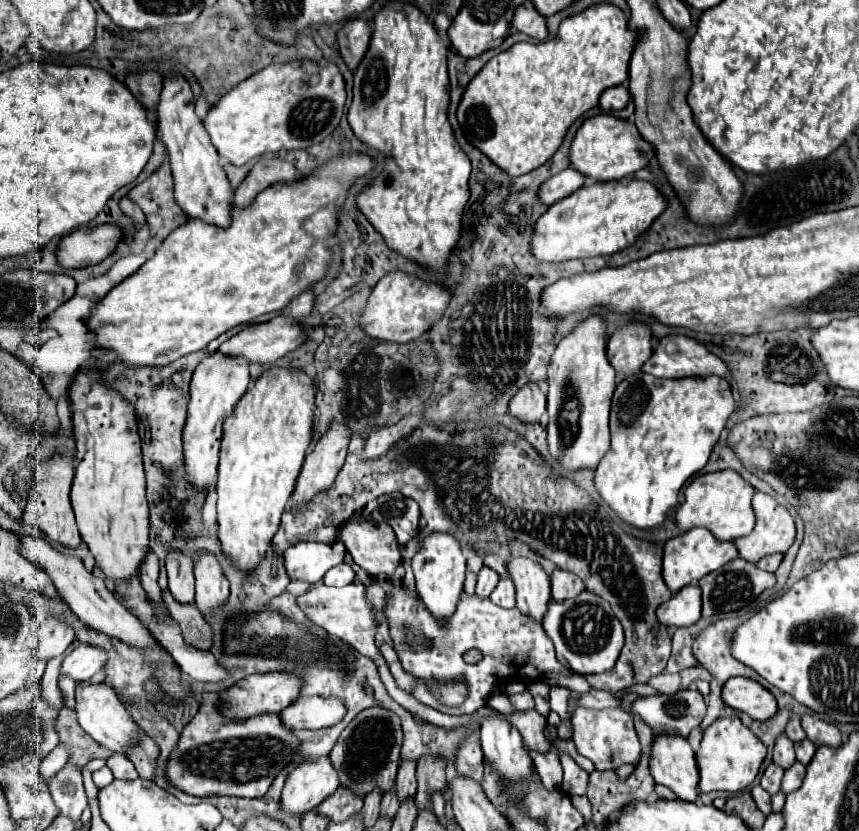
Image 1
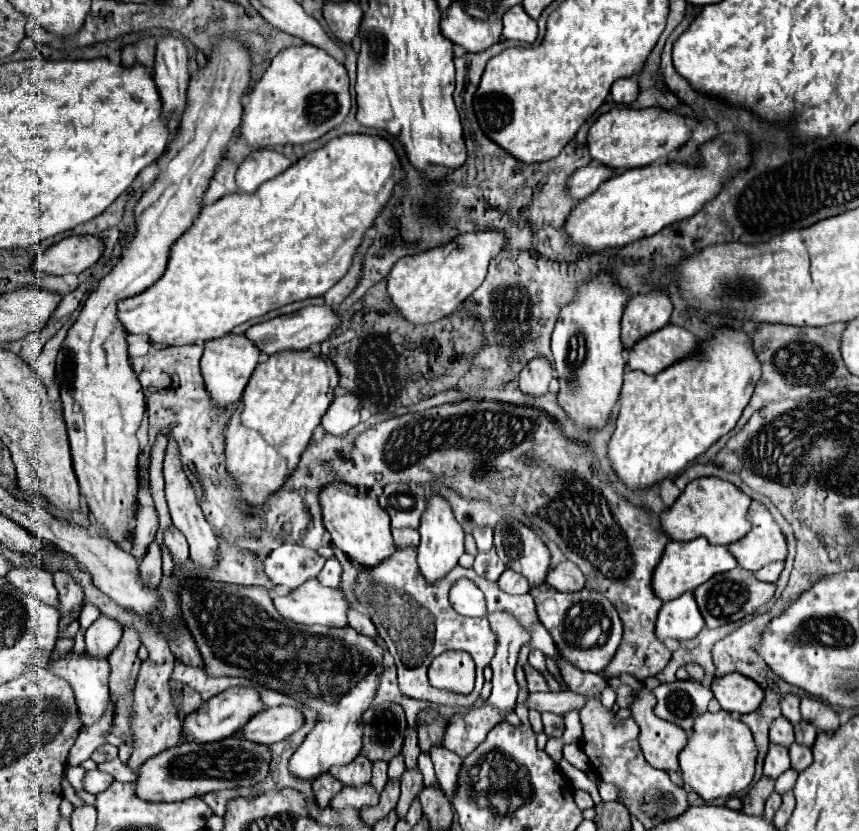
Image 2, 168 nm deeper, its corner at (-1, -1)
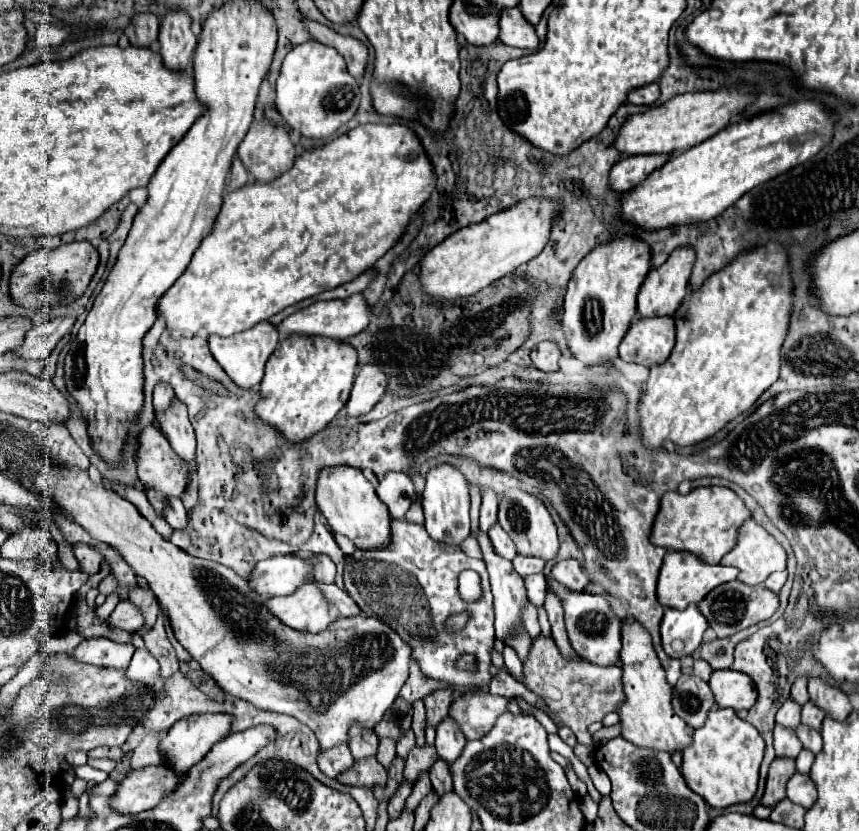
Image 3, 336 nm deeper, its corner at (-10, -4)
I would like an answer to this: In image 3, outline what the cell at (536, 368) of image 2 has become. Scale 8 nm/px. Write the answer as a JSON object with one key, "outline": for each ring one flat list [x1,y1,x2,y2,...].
{"outline":[[541,341,539,345,535,345,531,349,533,365,541,371,557,371,559,369,559,357,561,357,559,345,553,341]]}

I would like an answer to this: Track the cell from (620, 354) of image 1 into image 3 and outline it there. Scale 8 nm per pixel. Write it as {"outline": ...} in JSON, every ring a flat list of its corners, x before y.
{"outline":[[685,245,685,247,677,247,661,267,651,269,639,289,639,295,637,295,639,317,661,317,661,315,671,317,671,315,675,315,679,303,687,295,687,283,689,283,693,263,695,263,695,251]]}

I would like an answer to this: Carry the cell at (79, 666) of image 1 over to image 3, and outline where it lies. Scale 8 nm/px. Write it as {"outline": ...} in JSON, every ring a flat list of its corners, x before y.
{"outline":[[125,599,125,601,119,601,119,605,115,607,115,611,109,617,109,623,115,625,115,627,127,629,131,633,137,627,143,627,145,617,143,617,143,613,129,599]]}

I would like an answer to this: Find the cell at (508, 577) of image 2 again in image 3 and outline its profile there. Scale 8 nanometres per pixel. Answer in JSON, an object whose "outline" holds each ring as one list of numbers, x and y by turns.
{"outline":[[517,555,517,557,513,559,513,567,515,567,515,571,523,577,523,575,529,575,529,573,543,573,545,561,543,561,543,559,537,559,537,557]]}

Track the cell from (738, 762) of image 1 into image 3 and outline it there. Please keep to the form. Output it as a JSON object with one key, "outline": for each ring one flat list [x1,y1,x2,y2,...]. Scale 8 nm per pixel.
{"outline":[[715,709,709,711,705,725,693,731,693,743,683,749,681,775,687,787,715,809,747,803,757,791,763,751,765,741,751,723,739,719,733,709]]}

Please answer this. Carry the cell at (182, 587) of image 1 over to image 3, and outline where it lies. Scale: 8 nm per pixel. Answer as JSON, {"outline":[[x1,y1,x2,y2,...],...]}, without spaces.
{"outline":[[169,499,169,503,163,507,163,517,173,529,185,529,187,527,187,509,179,499]]}

